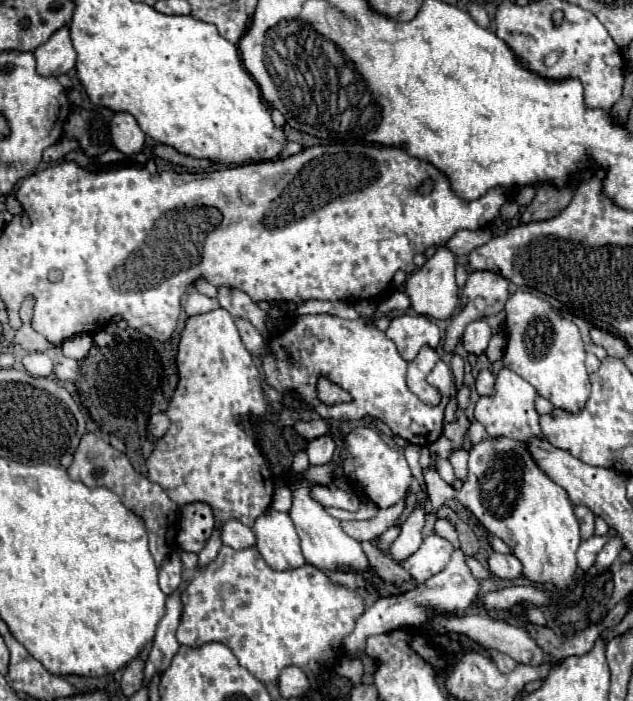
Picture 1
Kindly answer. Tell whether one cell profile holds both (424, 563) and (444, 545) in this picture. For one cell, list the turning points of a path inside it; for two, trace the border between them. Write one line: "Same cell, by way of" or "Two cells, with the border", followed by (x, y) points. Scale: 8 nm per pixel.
Same cell, by way of (434, 546)

